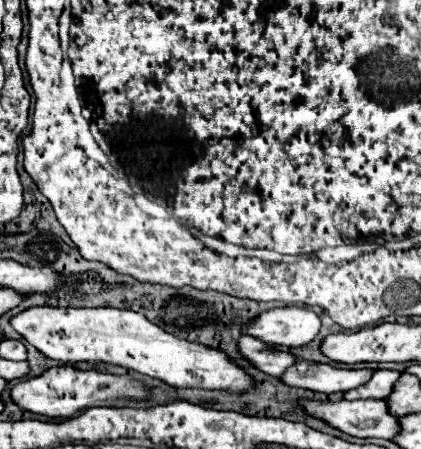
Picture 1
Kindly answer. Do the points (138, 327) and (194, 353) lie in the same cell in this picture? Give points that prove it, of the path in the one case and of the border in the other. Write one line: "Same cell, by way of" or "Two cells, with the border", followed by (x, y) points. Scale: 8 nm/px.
Same cell, by way of (165, 354)

